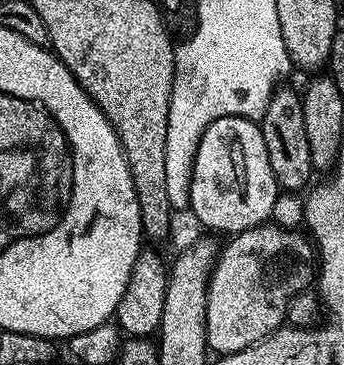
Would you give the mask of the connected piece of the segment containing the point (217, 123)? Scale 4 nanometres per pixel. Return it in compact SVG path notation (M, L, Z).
M220 117L202 129L197 154L193 157L189 209L201 225L224 235L236 235L256 225L266 224L272 218L279 186L267 159L267 143L263 143L261 126L242 117Z

